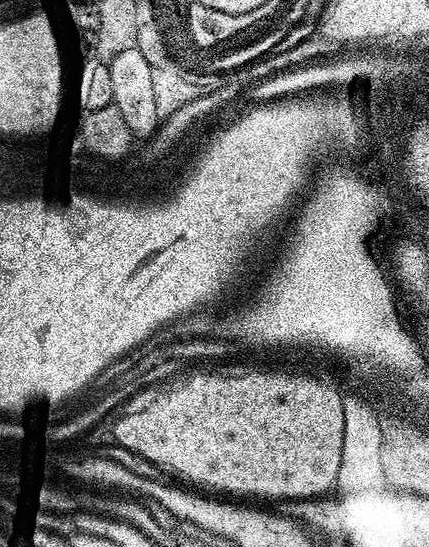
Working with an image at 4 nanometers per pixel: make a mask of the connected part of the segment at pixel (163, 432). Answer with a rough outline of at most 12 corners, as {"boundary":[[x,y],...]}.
{"boundary":[[281,371],[146,387],[116,446],[274,501],[334,490],[343,395]]}

